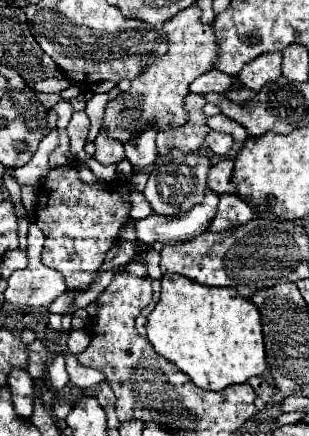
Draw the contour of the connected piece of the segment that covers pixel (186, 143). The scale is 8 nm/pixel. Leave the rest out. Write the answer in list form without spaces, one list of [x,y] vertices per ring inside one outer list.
[[[188,95],[184,101],[184,109],[188,111],[188,121],[182,127],[172,127],[164,129],[158,133],[158,153],[166,155],[172,149],[182,151],[182,153],[200,153],[204,145],[204,137],[210,131],[206,127],[206,115],[204,115],[204,105],[206,105],[204,95]]]

